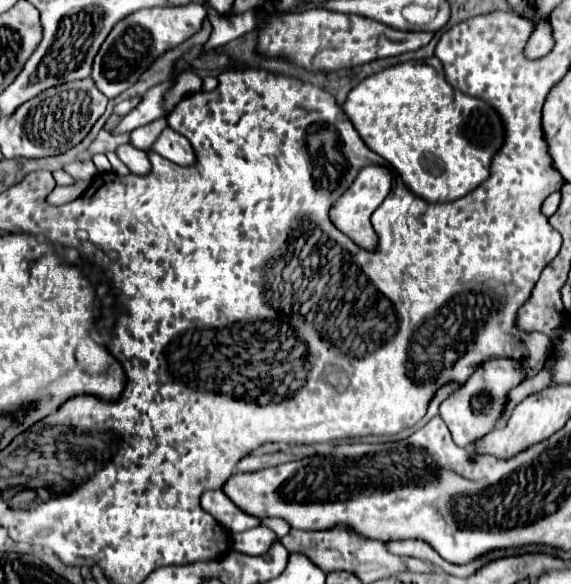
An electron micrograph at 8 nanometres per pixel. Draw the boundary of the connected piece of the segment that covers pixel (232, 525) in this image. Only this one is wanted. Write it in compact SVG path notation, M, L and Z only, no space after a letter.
M222 490L204 492L200 498L200 504L228 532L242 532L242 530L248 530L248 528L254 528L260 524L260 518L254 518L254 516L242 512Z

